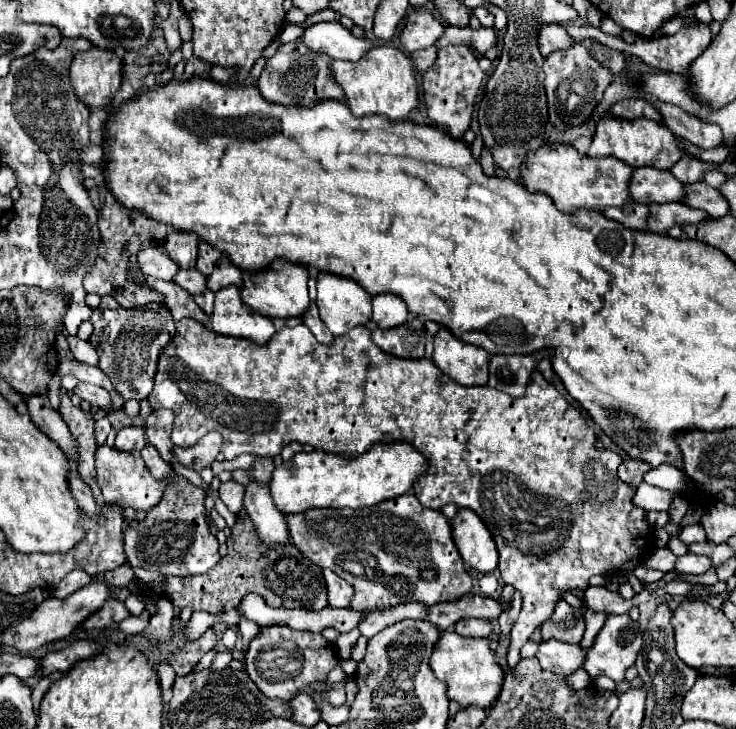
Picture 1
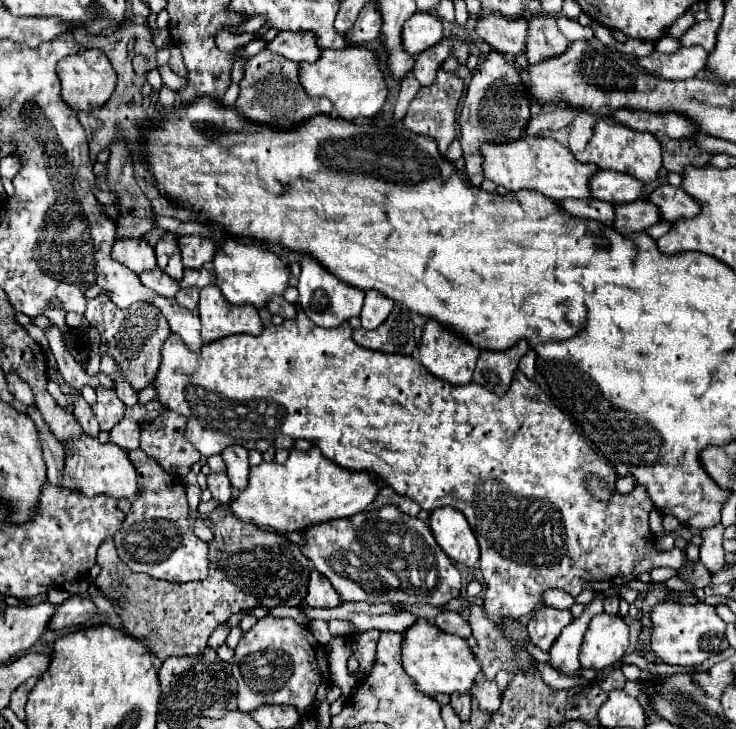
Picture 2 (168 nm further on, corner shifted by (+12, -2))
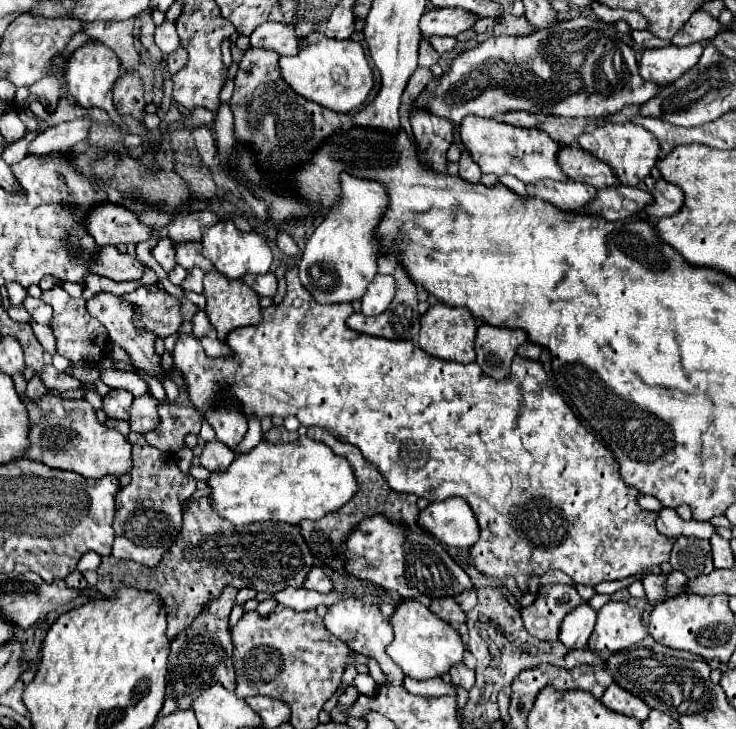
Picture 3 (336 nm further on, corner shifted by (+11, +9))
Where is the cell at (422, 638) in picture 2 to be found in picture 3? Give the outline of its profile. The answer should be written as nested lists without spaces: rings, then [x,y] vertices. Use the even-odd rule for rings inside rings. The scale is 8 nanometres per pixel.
[[[415,598],[401,600],[395,608],[395,612],[391,614],[389,624],[393,626],[395,638],[387,646],[387,654],[403,670],[403,674],[407,674],[415,680],[437,678],[437,676],[449,672],[449,668],[453,664],[463,660],[465,648],[461,644],[461,636],[457,634],[457,630],[451,624],[441,622],[441,618],[433,616],[433,612],[429,612],[429,608]]]

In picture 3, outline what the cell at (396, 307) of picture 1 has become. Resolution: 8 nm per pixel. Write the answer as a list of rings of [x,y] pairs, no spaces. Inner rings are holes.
[[[377,274],[363,296],[363,314],[365,316],[381,314],[387,308],[387,304],[391,304],[393,296],[395,296],[395,278]]]

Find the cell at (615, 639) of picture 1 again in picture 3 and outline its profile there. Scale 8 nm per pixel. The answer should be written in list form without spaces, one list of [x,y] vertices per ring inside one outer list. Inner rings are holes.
[[[607,602],[597,612],[595,630],[587,642],[591,652],[619,652],[647,636],[641,612],[627,602]]]

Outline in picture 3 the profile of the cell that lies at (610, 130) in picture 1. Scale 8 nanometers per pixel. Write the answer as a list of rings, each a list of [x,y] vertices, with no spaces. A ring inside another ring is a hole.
[[[627,122],[627,124],[601,124],[593,132],[585,132],[579,136],[579,146],[593,154],[595,158],[603,160],[607,166],[611,166],[617,180],[625,186],[637,186],[645,176],[649,176],[651,168],[655,166],[659,158],[659,144],[657,138],[651,136],[651,132],[645,132],[645,128]]]

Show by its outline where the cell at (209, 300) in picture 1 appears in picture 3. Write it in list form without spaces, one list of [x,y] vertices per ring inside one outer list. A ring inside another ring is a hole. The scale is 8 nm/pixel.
[[[193,268],[187,272],[187,278],[181,282],[183,290],[193,290],[197,294],[203,292],[203,270],[201,268]]]

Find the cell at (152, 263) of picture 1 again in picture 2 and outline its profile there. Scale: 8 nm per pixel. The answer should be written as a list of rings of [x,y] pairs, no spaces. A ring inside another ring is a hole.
[[[116,239],[112,247],[112,259],[126,265],[138,275],[156,269],[154,249],[144,239]]]

